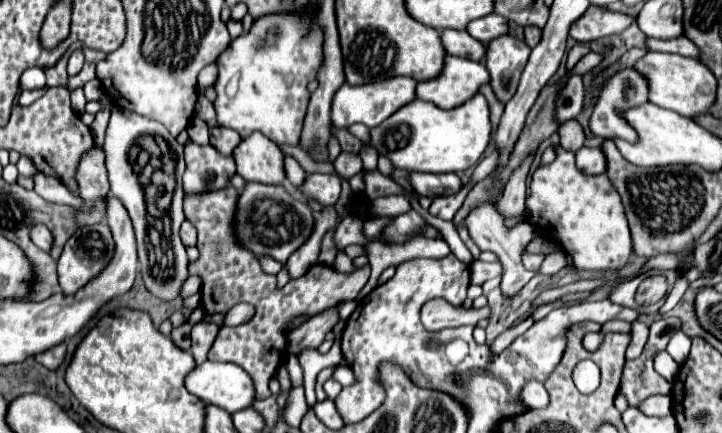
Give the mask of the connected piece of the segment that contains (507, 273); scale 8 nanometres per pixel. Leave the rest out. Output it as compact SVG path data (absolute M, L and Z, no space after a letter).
M482 204L482 206L474 208L474 210L468 214L468 218L466 218L466 226L468 226L470 236L474 238L474 242L476 242L480 248L488 248L488 250L492 250L492 252L498 254L498 258L500 258L503 267L500 284L501 290L506 296L514 296L528 283L532 276L534 276L532 272L524 270L524 266L522 266L522 252L524 252L524 246L526 246L534 236L538 236L536 228L530 226L528 222L518 222L516 226L506 228L502 216L498 214L498 210L496 210L492 204Z

